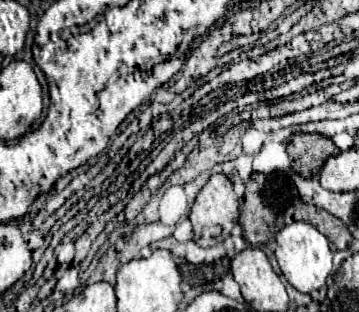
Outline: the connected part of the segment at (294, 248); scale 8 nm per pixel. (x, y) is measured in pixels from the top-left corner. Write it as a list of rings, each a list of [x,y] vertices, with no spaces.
[[[294,222],[284,226],[276,234],[276,260],[284,278],[300,292],[314,292],[326,284],[326,278],[332,274],[332,250],[324,234],[306,222]]]

